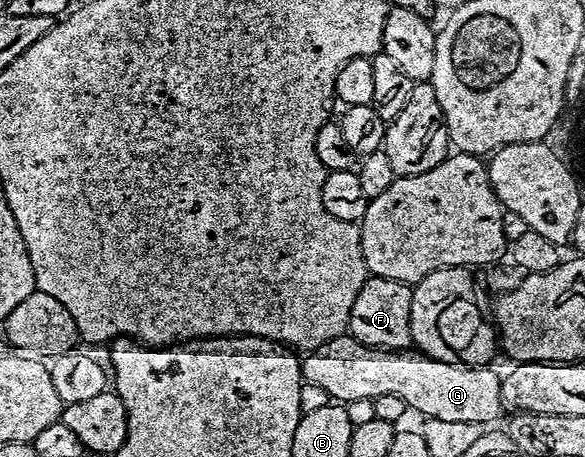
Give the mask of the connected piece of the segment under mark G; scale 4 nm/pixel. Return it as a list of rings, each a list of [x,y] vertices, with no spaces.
[[[342,335],[323,343],[323,347],[310,349],[304,354],[301,363],[301,376],[304,383],[315,383],[323,387],[327,395],[337,403],[367,399],[379,395],[399,395],[410,410],[421,413],[422,418],[447,419],[451,423],[475,423],[485,427],[501,413],[501,377],[493,367],[484,365],[456,365],[443,363],[439,359],[426,357],[420,351],[398,351],[395,349],[372,349],[351,335]]]

